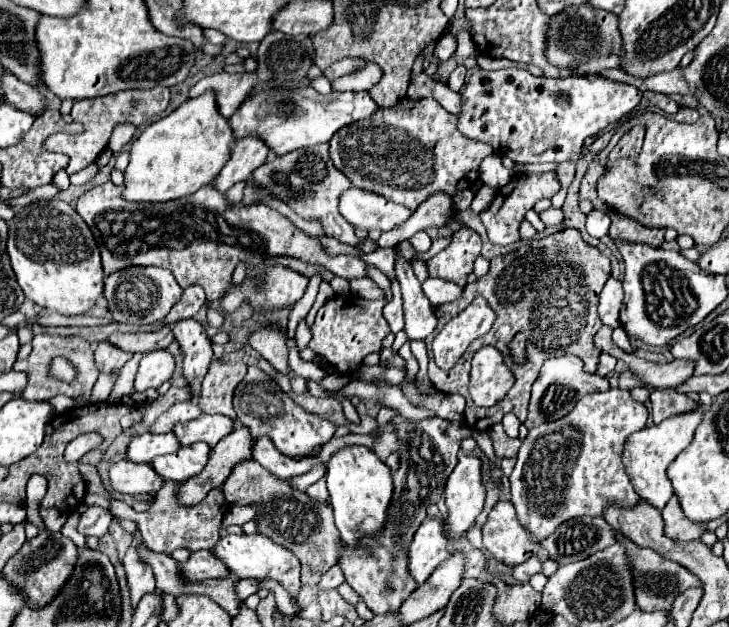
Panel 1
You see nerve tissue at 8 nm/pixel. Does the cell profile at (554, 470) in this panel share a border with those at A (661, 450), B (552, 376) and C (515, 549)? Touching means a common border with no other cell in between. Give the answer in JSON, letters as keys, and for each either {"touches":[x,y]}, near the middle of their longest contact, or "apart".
{"A":{"touches":[624,465]},"B":{"touches":[572,409]},"C":{"touches":[521,524]}}

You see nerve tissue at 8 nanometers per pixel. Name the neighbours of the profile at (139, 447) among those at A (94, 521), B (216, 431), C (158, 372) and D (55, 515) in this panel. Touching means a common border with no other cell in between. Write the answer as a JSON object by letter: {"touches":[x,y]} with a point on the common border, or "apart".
{"A":"apart","B":{"touches":[176,437]},"C":"apart","D":"apart"}

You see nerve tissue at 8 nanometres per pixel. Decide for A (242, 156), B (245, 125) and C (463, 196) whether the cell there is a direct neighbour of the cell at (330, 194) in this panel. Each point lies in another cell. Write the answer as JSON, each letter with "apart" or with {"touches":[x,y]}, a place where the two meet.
{"A":{"touches":[259,165]},"B":{"touches":[300,148]},"C":"apart"}

